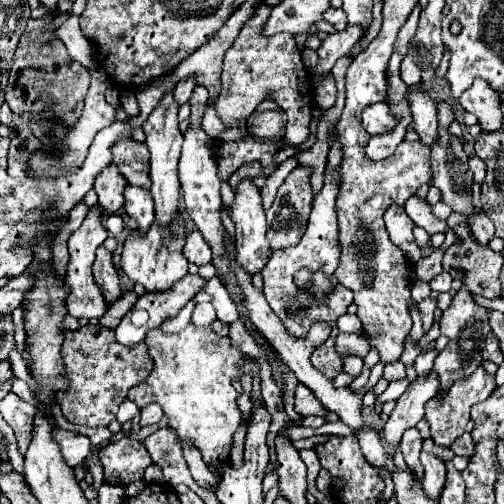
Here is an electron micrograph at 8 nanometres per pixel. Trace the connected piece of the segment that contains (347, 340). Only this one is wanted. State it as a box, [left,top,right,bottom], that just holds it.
[336,332,368,360]

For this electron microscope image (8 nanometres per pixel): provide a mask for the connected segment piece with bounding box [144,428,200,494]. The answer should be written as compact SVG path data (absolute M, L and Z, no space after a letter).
M158 428L154 434L150 434L144 440L144 446L148 448L154 464L158 464L162 468L168 484L172 484L172 486L186 484L190 490L194 490L198 494L200 486L196 484L196 480L192 478L192 474L186 466L180 442L176 440L176 436L172 436L172 432L168 432L168 428Z

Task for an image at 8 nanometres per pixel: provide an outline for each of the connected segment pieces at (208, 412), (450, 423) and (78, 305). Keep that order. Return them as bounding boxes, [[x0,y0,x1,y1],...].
[[128,324,260,470],[426,366,496,446],[64,204,108,320]]

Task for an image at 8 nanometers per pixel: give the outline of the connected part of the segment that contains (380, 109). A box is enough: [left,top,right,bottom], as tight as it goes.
[362,102,396,136]

